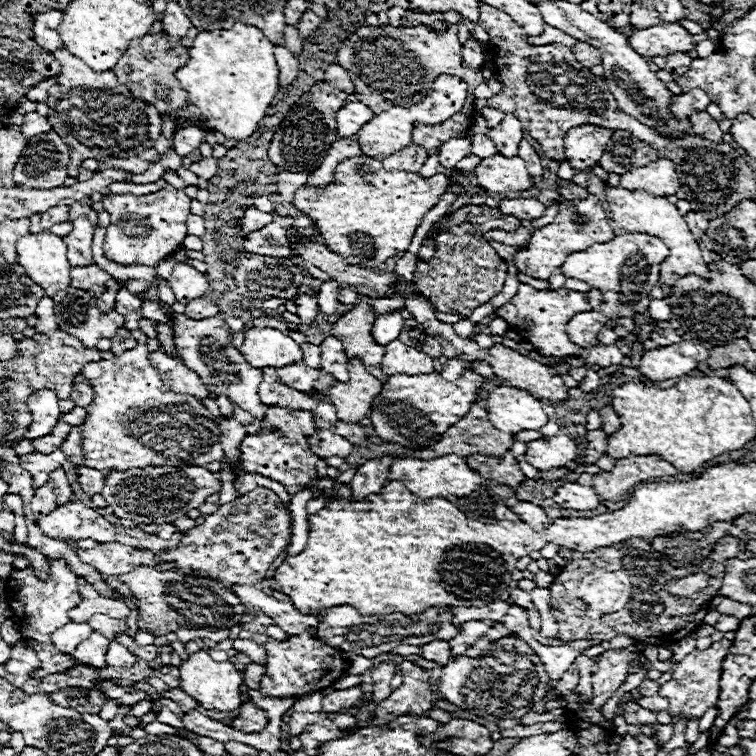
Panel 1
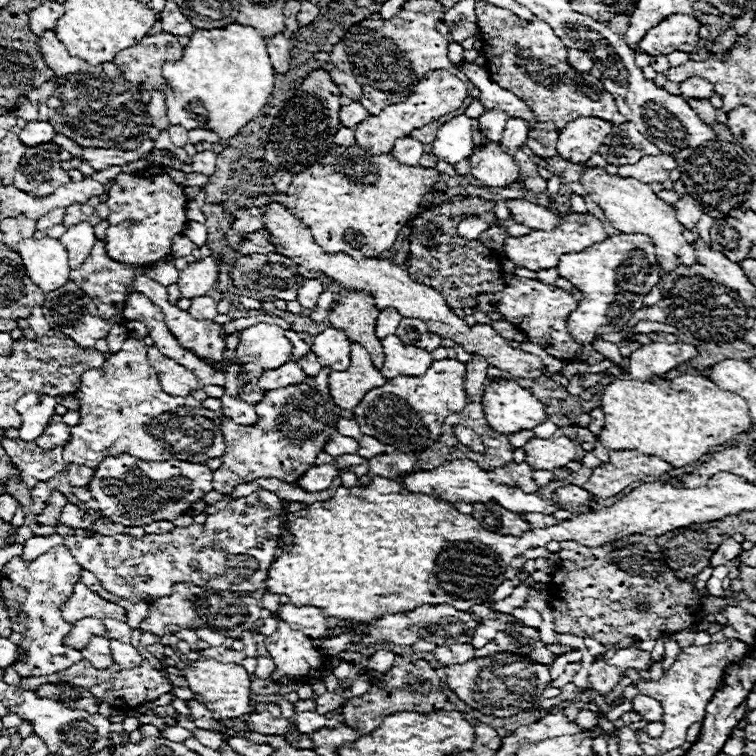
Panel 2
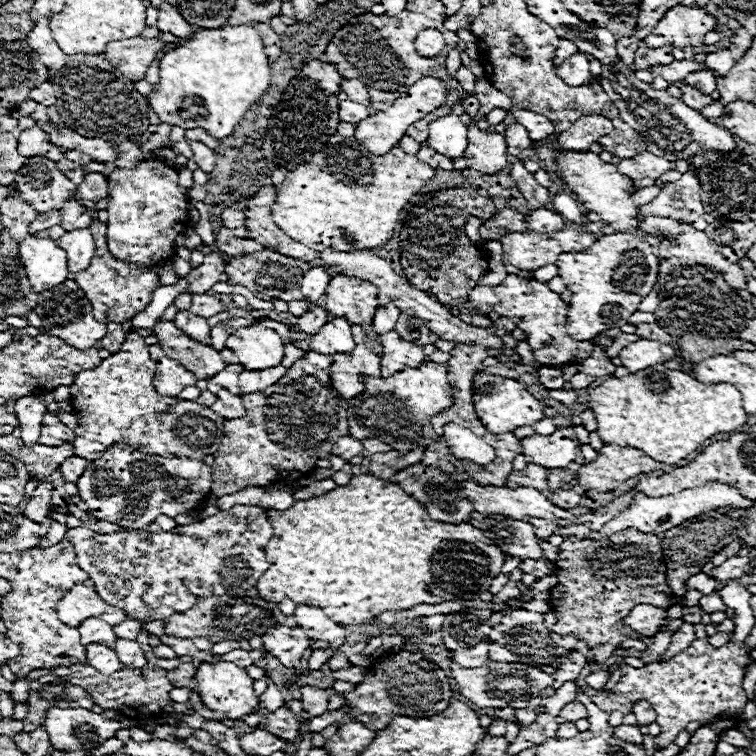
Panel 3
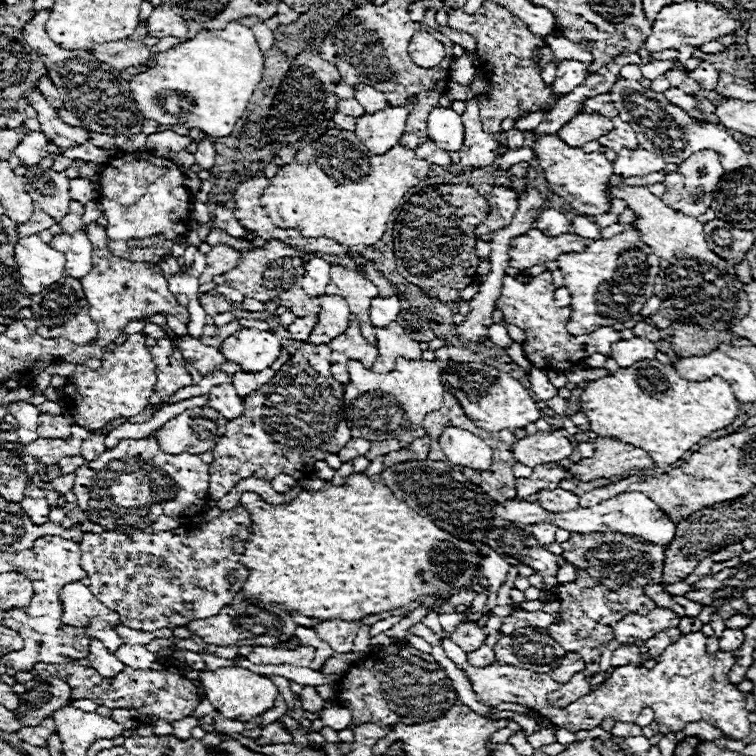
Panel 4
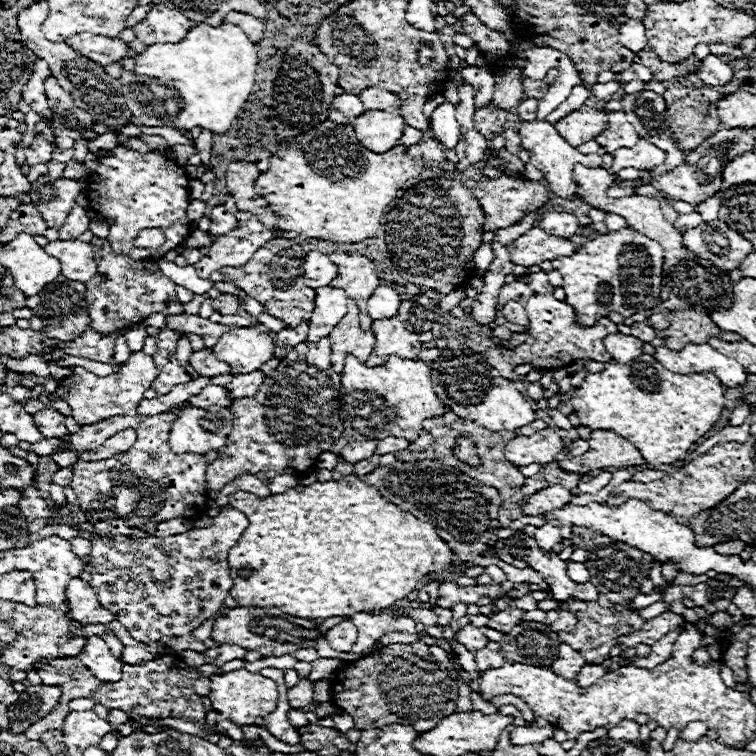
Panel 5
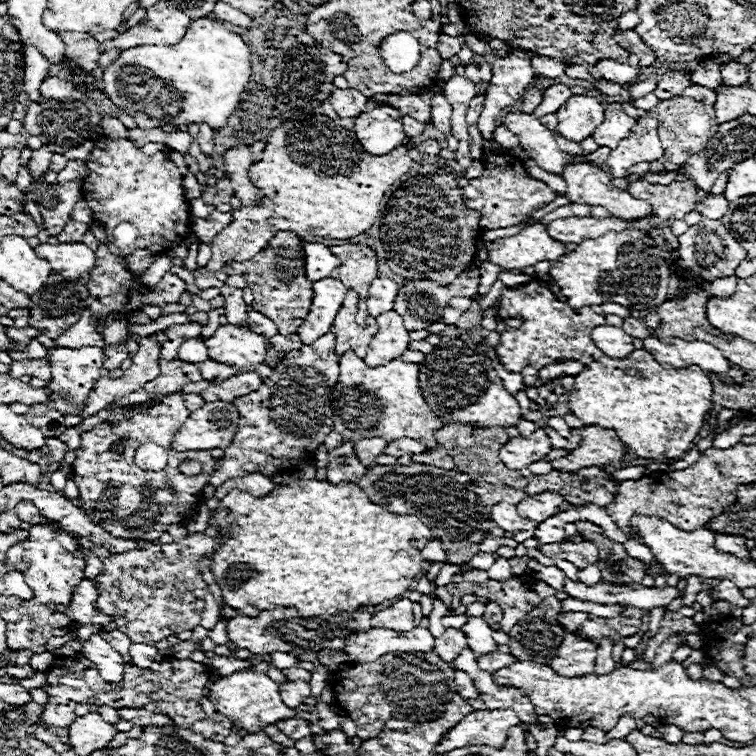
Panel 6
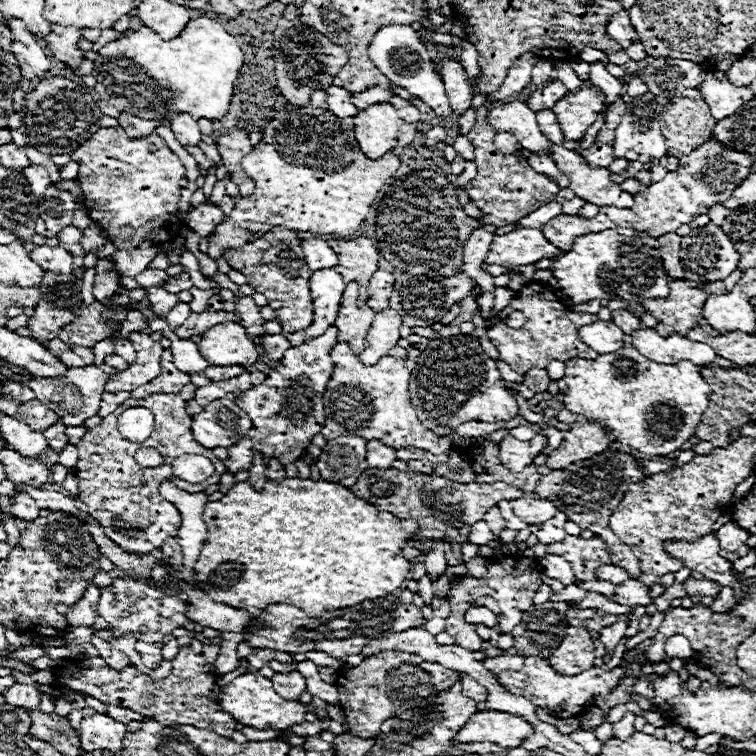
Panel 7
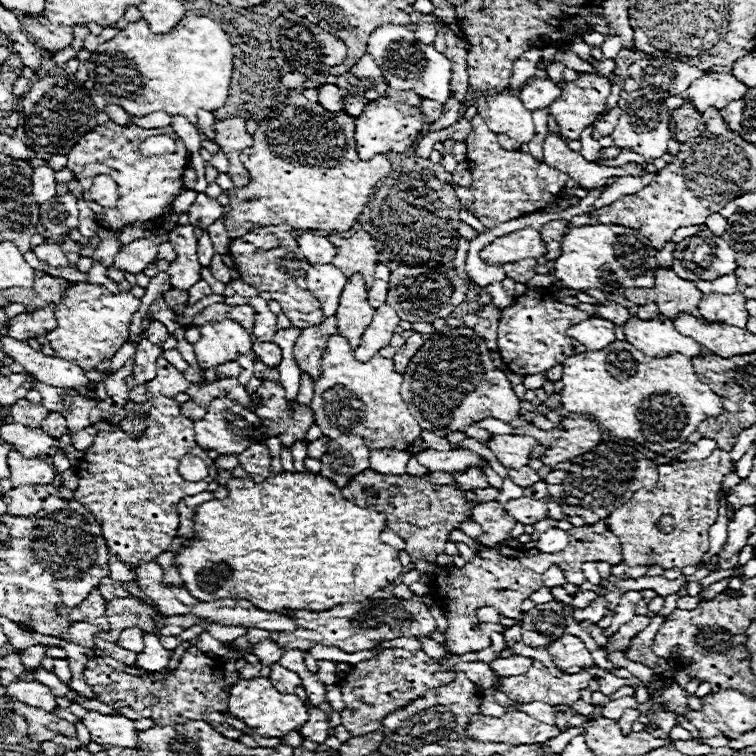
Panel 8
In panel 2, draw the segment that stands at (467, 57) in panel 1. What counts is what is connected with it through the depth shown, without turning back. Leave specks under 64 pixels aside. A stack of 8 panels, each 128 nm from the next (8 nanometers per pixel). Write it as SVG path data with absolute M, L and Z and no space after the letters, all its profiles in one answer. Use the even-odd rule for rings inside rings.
M462 60L460 62L460 70L470 78L470 82L482 92L480 100L484 104L484 108L488 110L502 110L508 116L516 116L522 118L526 122L534 122L534 114L530 112L530 108L512 92L500 88L496 82L492 82L488 78L488 72L482 70L476 62L468 62Z

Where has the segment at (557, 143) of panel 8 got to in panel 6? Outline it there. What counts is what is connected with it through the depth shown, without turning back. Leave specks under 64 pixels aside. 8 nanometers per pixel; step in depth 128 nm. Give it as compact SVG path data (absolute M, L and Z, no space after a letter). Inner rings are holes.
M570 164L564 168L564 180L566 180L566 196L572 202L580 202L580 204L588 204L588 206L604 206L612 216L620 218L620 220L640 220L644 216L652 216L652 206L644 200L632 198L626 190L618 190L616 186L608 184L608 172L600 170L598 166L592 164Z

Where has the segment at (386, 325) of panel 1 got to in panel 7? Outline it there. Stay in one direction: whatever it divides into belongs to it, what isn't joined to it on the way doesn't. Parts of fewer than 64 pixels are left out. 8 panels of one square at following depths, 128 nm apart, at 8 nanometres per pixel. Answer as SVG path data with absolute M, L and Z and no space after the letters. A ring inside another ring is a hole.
M376 270L372 280L368 282L368 300L366 300L366 304L374 312L380 312L380 310L388 308L392 290L394 290L394 276L386 270Z

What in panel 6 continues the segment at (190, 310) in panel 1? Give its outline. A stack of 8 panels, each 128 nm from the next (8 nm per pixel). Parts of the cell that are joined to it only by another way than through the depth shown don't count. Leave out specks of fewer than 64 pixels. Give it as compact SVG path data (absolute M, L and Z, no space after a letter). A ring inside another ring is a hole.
M222 286L222 296L224 296L224 314L230 324L248 324L248 312L246 312L246 302L242 298L240 288L230 288Z

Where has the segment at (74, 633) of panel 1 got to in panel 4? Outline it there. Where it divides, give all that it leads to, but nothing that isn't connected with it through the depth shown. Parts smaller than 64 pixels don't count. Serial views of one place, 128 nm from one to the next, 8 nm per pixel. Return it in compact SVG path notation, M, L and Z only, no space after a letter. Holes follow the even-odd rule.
M92 618L90 624L86 626L86 636L100 640L110 652L116 652L116 648L118 648L120 644L124 644L122 638L114 632L114 628L112 628L110 624L106 624L106 622L102 622L102 620L96 620L96 618Z

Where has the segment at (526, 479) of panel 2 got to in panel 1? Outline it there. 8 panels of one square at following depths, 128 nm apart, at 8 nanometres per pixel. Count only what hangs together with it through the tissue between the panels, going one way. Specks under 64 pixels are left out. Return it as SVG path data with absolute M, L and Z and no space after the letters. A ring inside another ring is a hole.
M506 452L504 456L466 456L464 458L466 464L478 472L480 476L492 480L492 482L498 482L498 484L506 484L506 486L518 486L520 480L524 478L516 458Z

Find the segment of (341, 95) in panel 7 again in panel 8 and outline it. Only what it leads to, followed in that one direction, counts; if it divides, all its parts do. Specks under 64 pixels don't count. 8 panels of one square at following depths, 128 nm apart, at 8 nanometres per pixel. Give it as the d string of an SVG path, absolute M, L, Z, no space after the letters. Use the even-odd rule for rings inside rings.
M324 84L318 88L320 106L324 106L328 112L342 112L342 96L336 84Z

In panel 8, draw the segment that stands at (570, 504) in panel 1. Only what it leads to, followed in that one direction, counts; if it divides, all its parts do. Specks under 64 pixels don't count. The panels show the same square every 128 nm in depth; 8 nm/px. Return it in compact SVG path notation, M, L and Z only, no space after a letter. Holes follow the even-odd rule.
M528 496L508 500L504 504L504 508L520 524L536 524L536 522L544 520L546 514L548 514L548 506L546 506L544 500L534 500L534 498L528 498Z

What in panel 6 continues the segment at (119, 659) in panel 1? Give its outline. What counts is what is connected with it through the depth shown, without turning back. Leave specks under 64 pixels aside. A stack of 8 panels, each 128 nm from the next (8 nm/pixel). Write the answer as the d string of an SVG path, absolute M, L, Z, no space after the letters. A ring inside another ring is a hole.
M142 644L130 646L130 662L142 668L148 668L156 660L156 654L158 654L156 646L142 646Z

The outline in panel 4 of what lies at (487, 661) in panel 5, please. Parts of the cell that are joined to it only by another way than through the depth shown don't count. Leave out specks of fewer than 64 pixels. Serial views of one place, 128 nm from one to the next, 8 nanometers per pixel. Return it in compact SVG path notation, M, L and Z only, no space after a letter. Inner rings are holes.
M480 646L476 652L468 652L468 664L472 666L486 666L486 664L494 664L496 662L496 656L494 656L494 650L490 646Z

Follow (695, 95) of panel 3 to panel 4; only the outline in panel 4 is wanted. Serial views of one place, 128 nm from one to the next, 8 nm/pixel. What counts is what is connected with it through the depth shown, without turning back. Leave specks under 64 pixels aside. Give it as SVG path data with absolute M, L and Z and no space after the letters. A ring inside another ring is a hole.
M670 70L670 72L666 72L666 78L670 80L670 84L672 84L674 88L680 88L680 90L686 92L686 94L692 94L692 96L694 96L694 94L700 90L700 84L694 82L694 80L688 76L686 70Z

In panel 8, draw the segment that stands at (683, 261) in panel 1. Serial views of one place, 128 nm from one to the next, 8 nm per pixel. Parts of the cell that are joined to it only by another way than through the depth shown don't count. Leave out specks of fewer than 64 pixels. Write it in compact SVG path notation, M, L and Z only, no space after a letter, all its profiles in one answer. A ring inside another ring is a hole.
M510 94L482 96L476 102L478 114L484 118L488 128L496 134L508 134L520 144L528 144L536 134L532 112L524 108L520 98Z

